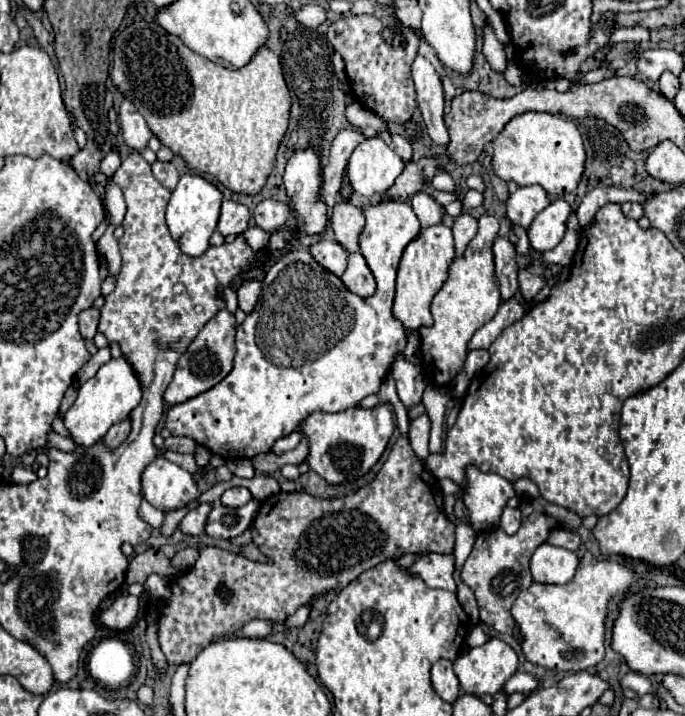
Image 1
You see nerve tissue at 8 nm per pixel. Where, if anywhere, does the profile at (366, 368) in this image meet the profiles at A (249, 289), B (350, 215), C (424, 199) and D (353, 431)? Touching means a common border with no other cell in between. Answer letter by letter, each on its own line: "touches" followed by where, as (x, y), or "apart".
A: touches (257, 298)
B: touches (362, 229)
C: touches (414, 213)
D: touches (328, 412)

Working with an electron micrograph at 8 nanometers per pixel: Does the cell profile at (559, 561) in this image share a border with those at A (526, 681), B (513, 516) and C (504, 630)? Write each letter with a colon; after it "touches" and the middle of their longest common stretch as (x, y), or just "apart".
A: apart
B: apart
C: touches (531, 558)

